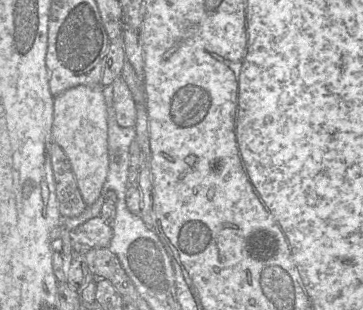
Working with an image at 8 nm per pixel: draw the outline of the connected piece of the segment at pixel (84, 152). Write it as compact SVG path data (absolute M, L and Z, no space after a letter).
M79 85L53 99L52 140L67 156L87 206L101 195L108 174L107 109L101 86Z

